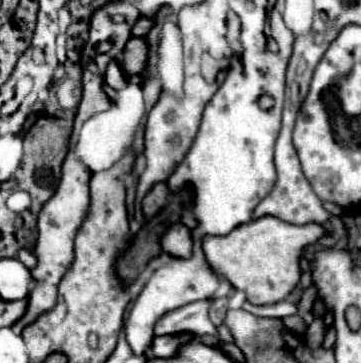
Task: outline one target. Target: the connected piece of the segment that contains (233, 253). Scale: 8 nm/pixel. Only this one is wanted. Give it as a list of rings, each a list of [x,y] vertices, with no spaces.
[[[263,216],[241,224],[227,236],[207,236],[203,240],[205,256],[211,268],[225,276],[233,288],[243,290],[251,304],[275,304],[285,300],[301,280],[301,252],[329,232],[321,224],[287,224],[275,216]]]

